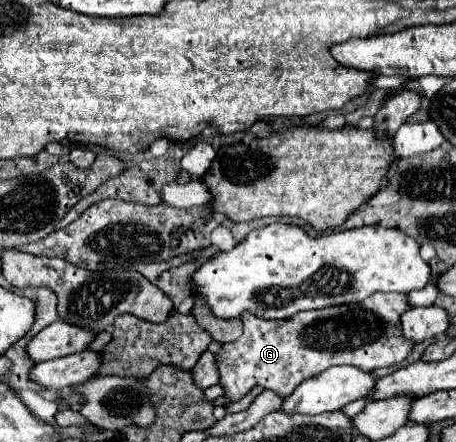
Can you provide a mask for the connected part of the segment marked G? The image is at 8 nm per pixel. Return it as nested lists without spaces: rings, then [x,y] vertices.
[[[373,292],[361,304],[343,304],[321,310],[299,312],[285,320],[263,320],[243,314],[243,334],[223,344],[215,354],[219,386],[231,402],[241,400],[257,384],[287,396],[307,376],[319,374],[329,366],[355,366],[365,372],[405,360],[415,342],[405,340],[399,328],[399,314],[409,310],[405,294]]]

